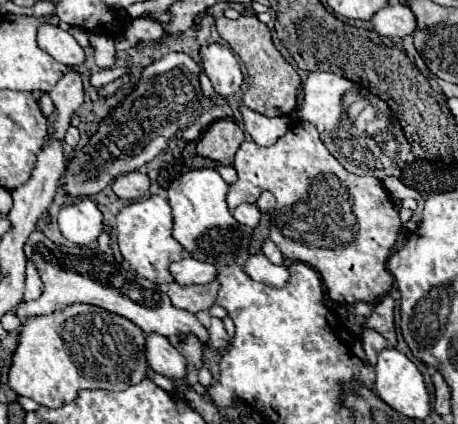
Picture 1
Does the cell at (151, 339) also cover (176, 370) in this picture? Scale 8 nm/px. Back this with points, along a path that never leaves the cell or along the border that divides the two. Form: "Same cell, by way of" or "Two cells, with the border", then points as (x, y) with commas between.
Same cell, by way of (173, 363)

